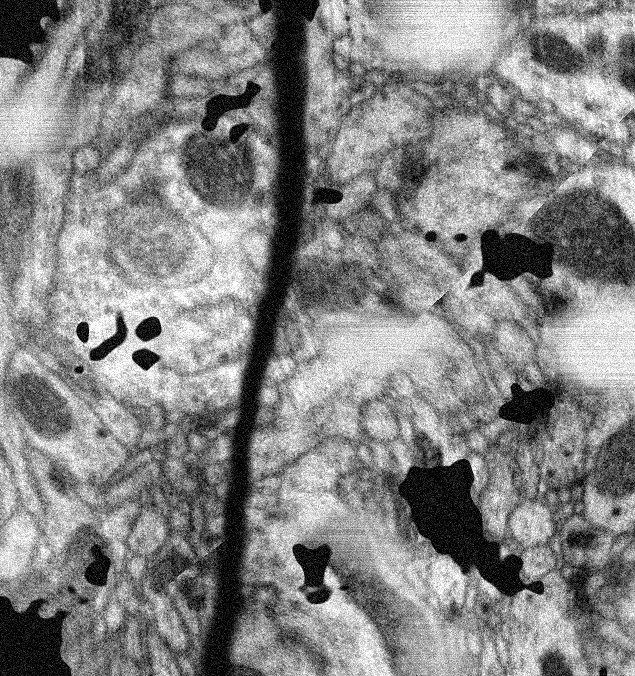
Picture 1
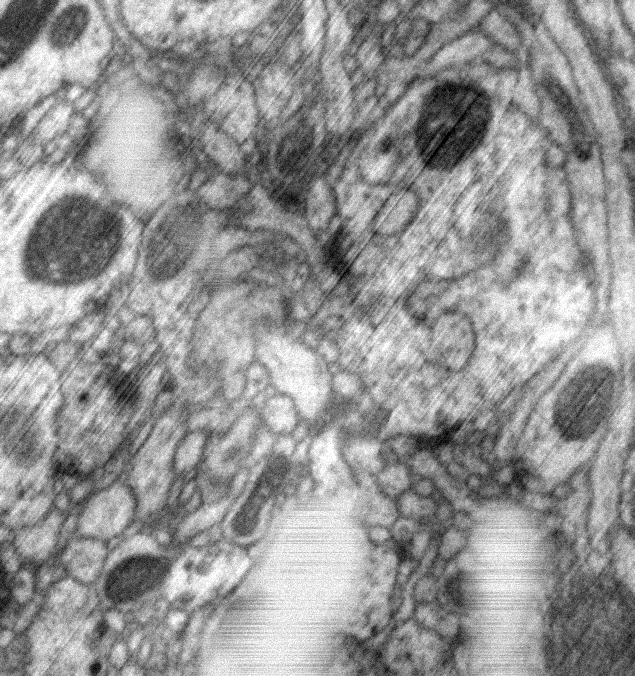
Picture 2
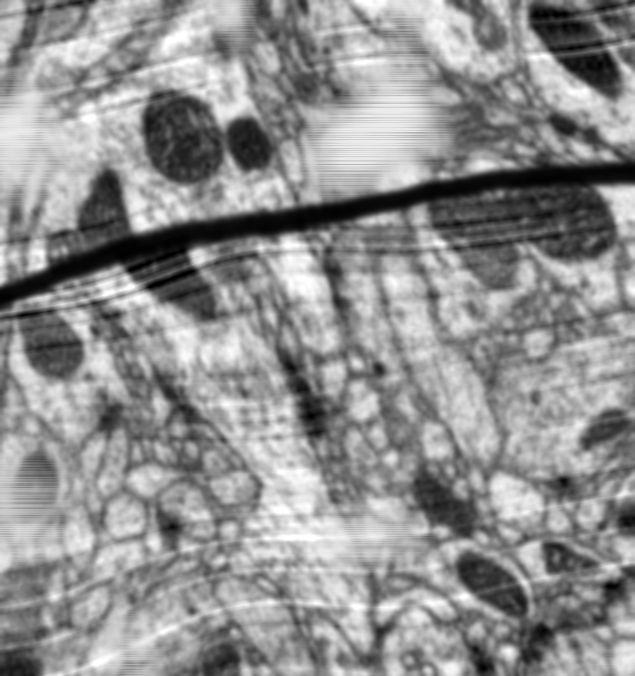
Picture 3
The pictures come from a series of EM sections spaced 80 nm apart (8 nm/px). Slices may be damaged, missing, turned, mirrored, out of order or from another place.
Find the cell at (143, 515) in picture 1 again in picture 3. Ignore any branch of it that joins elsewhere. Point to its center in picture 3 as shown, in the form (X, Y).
(124, 516)

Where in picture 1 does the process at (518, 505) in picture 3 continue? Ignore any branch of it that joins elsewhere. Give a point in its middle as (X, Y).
(531, 524)

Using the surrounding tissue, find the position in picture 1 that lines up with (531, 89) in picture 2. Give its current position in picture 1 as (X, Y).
(117, 83)

